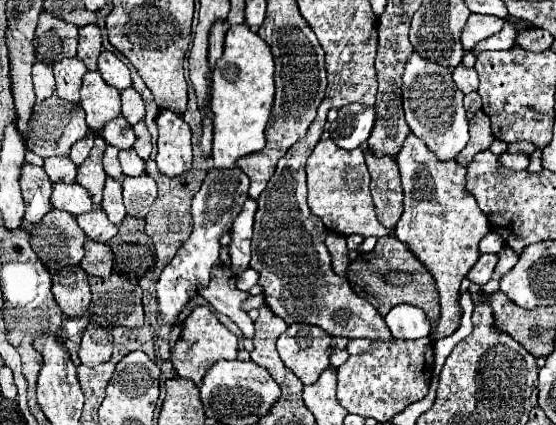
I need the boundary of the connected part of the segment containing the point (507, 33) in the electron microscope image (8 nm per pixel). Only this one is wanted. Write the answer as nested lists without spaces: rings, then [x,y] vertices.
[[[505,22],[505,28],[499,34],[495,34],[495,36],[491,36],[487,40],[481,40],[471,52],[477,56],[477,54],[487,52],[487,50],[507,50],[507,48],[513,48],[517,32],[519,32],[519,28],[513,22]]]

